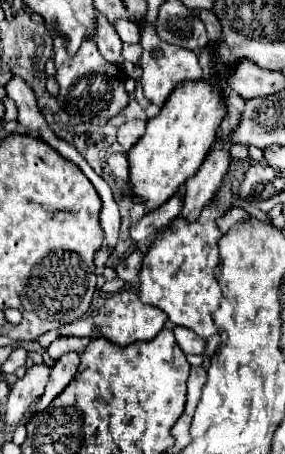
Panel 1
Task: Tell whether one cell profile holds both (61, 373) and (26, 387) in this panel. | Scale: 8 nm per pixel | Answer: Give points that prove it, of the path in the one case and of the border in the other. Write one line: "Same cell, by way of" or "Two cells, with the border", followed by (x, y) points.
Two cells, with the border (34, 406), (35, 402), (38, 402), (38, 399), (42, 398), (43, 392), (45, 391), (46, 385), (48, 384), (49, 376), (53, 366)

